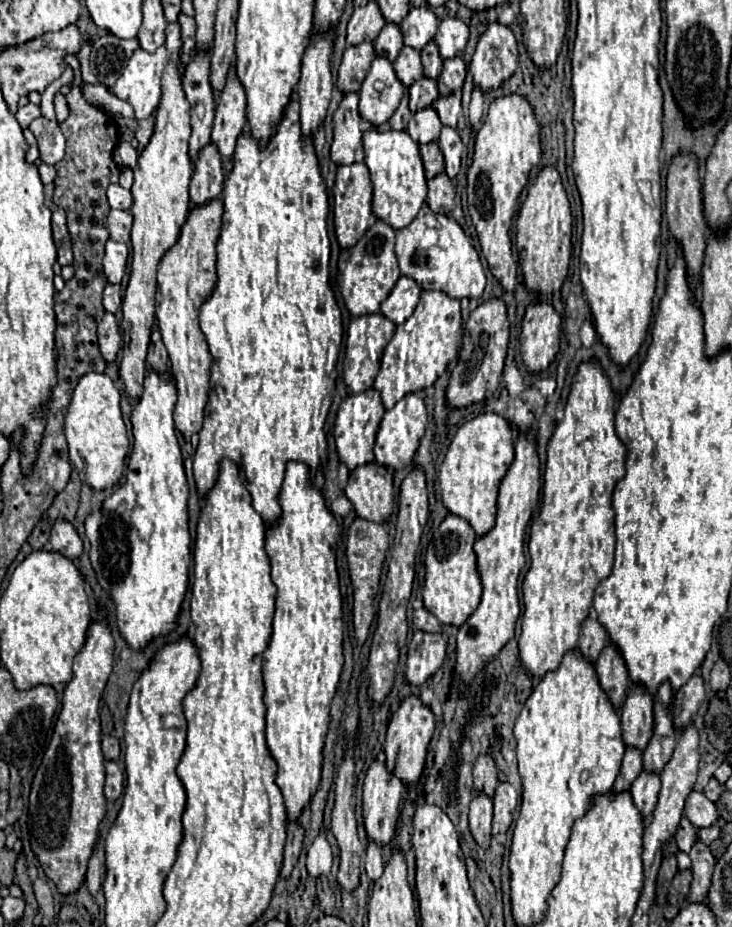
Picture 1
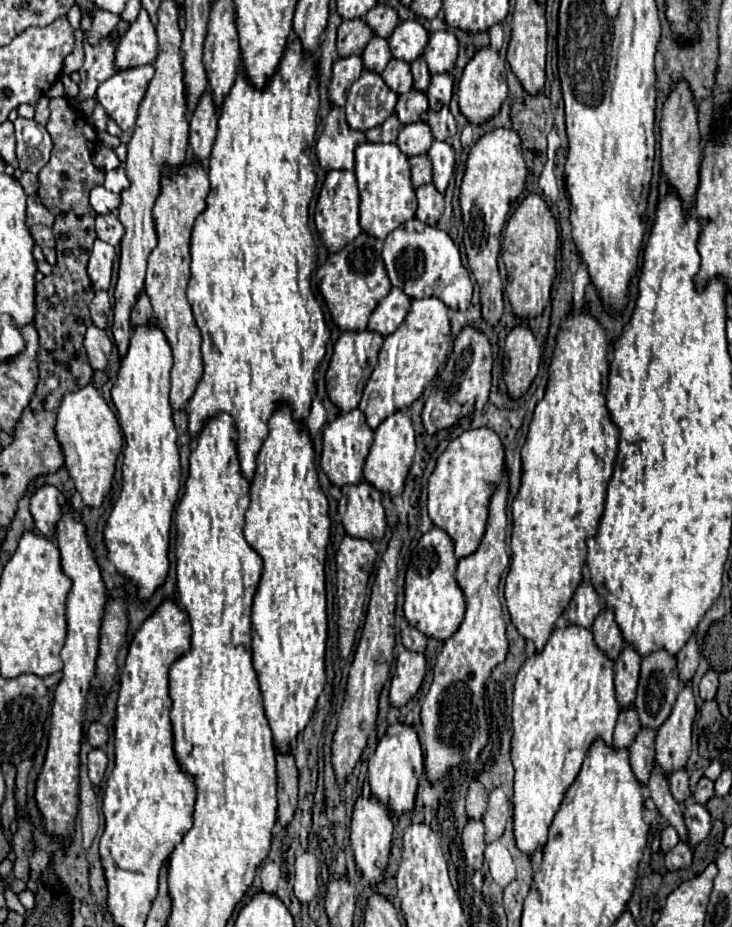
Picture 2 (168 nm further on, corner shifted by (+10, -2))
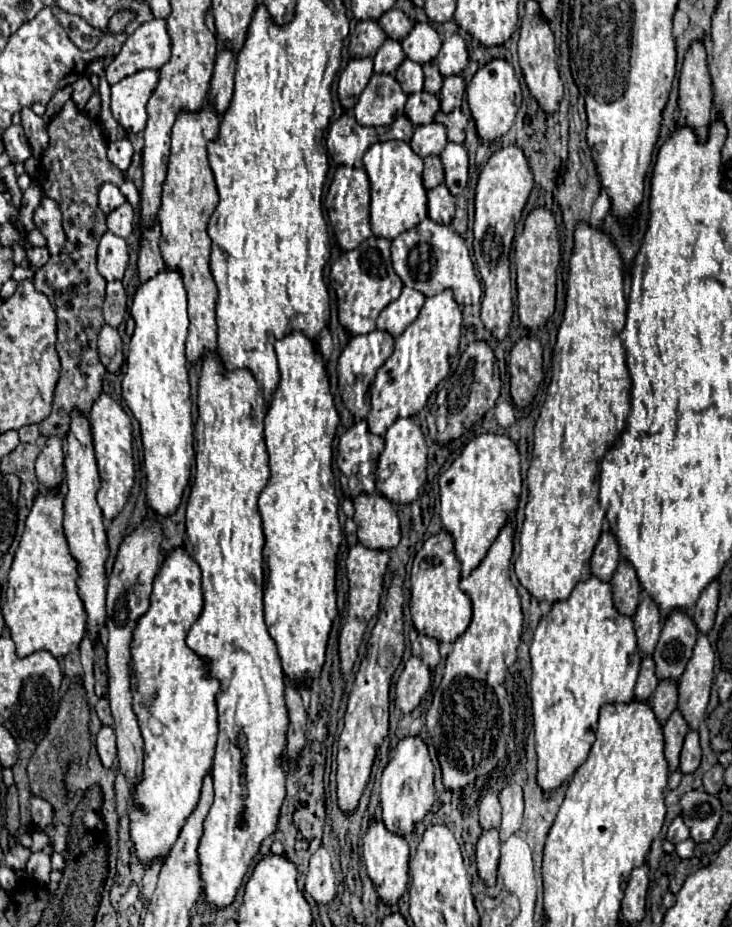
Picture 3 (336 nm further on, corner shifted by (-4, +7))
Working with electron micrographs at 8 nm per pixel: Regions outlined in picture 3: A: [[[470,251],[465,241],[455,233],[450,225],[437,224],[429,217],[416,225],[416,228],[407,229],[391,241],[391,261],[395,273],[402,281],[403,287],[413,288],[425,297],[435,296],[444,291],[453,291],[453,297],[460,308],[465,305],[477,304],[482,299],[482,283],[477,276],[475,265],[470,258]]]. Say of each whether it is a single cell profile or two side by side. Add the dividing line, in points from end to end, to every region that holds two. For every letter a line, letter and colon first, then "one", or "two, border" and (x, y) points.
A: one

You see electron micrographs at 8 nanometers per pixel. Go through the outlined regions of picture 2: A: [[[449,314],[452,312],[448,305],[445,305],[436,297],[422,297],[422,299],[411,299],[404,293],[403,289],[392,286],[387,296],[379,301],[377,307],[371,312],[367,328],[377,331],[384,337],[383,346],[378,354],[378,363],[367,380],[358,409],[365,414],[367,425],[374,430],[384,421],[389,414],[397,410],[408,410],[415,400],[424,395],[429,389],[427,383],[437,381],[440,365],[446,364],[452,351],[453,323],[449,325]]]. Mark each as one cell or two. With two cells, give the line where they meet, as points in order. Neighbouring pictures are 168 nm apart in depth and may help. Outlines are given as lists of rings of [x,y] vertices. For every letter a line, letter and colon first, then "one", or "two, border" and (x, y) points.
A: two, border (412, 299), (403, 320), (384, 338)

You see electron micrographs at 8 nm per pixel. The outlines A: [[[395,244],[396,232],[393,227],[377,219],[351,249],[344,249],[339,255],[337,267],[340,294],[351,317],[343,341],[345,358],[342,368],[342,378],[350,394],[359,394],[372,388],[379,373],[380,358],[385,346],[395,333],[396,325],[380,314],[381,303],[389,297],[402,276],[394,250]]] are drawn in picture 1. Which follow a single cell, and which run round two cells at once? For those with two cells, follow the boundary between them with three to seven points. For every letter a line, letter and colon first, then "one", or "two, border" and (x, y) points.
A: two, border (379, 314), (362, 314), (351, 319)

